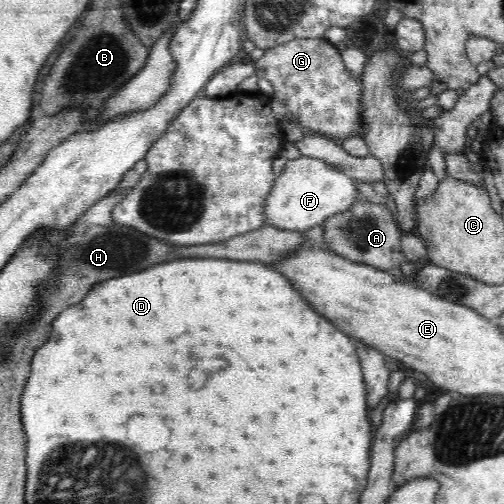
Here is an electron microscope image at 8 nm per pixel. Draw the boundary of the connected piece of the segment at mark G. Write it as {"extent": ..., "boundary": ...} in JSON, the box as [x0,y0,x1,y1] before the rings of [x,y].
{"extent":[254,37,364,138],"boundary":[[[297,37],[286,44],[278,44],[268,48],[264,55],[254,62],[255,76],[267,80],[274,89],[273,98],[284,103],[291,115],[298,123],[309,128],[311,133],[317,132],[328,138],[347,138],[346,136],[363,138],[360,134],[359,124],[360,100],[364,94],[364,87],[359,78],[355,78],[347,71],[342,61],[340,51],[325,38]]]}

